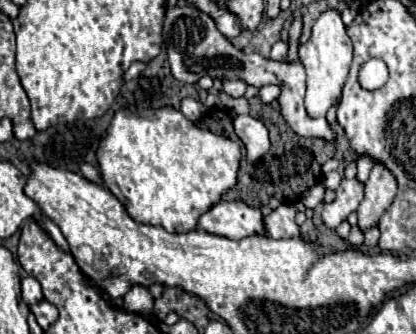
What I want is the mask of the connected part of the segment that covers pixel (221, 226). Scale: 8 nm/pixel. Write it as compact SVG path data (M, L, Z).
M225 202L215 204L207 214L199 218L199 226L215 236L225 238L247 238L247 236L267 236L263 228L263 214L259 208L251 208L245 202Z

